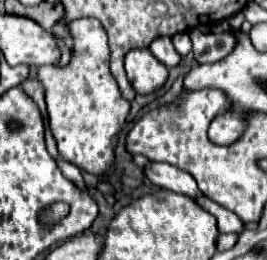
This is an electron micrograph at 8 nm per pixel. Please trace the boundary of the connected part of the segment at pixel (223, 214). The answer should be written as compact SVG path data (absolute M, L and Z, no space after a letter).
M206 196L196 198L196 204L202 206L206 212L210 212L210 214L216 216L216 220L218 220L218 228L220 228L222 234L230 234L230 232L240 234L240 232L242 232L242 222L238 220L238 216L236 216L234 212L222 208L220 204L216 204L214 200L210 200L210 198L206 198Z

